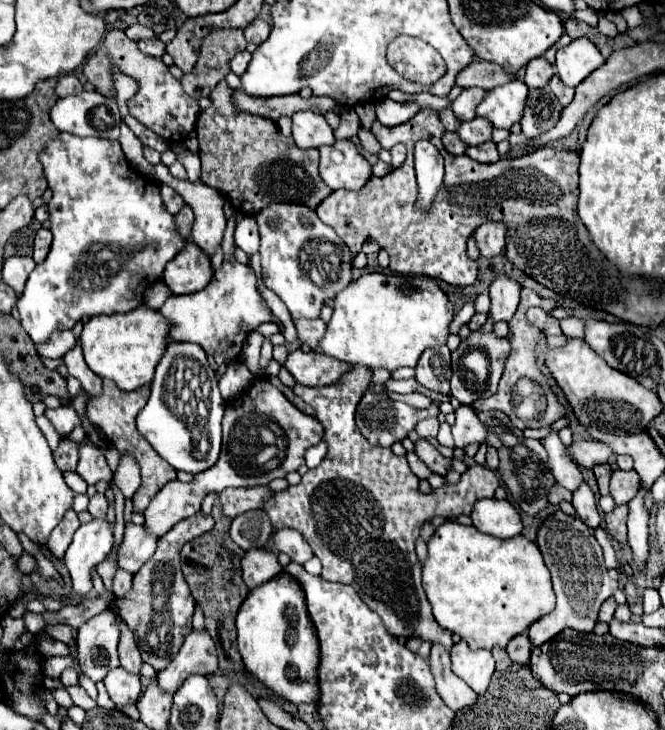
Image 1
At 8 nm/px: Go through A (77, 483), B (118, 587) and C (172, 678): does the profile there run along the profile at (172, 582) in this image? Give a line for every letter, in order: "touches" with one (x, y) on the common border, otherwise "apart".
A: apart
B: touches (129, 589)
C: touches (176, 654)

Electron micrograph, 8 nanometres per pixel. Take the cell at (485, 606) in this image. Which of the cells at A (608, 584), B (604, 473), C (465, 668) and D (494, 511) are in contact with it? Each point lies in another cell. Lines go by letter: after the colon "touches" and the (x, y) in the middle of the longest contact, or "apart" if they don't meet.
A: touches (550, 581)
B: apart
C: touches (476, 648)
D: touches (493, 535)

